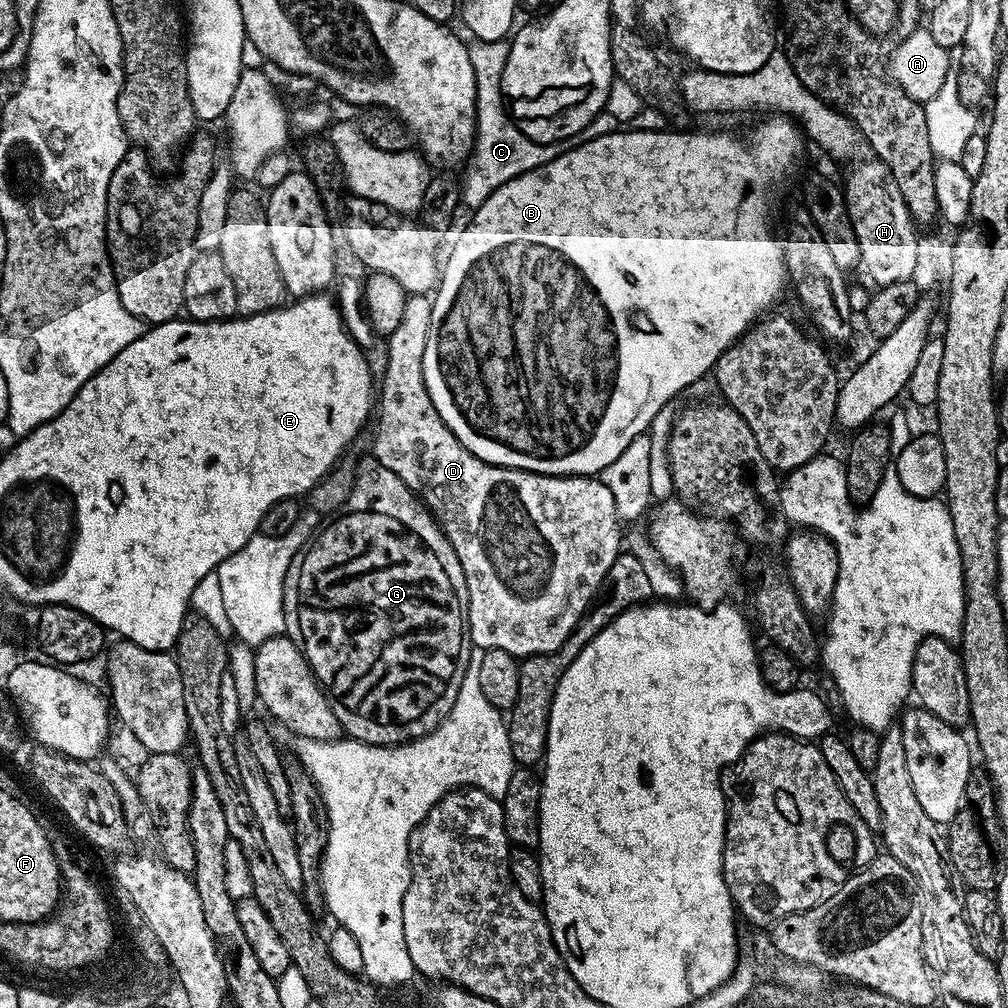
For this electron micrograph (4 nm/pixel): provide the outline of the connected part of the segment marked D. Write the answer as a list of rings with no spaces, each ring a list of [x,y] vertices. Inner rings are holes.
[[[412,294],[409,295],[406,306],[402,310],[402,322],[398,322],[398,330],[390,333],[386,339],[389,348],[389,361],[386,365],[385,380],[378,388],[378,412],[380,408],[380,417],[375,417],[377,434],[373,442],[372,452],[374,459],[382,466],[386,466],[386,470],[390,470],[394,474],[398,474],[398,478],[402,478],[402,482],[406,482],[406,486],[412,491],[415,496],[420,498],[421,504],[436,517],[436,523],[439,524],[441,530],[446,534],[446,538],[450,542],[450,546],[454,546],[454,554],[458,554],[458,562],[462,562],[462,570],[466,574],[466,590],[468,591],[468,638],[473,645],[480,650],[506,650],[512,656],[523,658],[525,656],[537,656],[538,654],[546,654],[558,650],[558,646],[562,646],[562,642],[566,642],[566,638],[574,630],[574,626],[578,622],[578,618],[587,610],[589,604],[592,603],[597,592],[600,591],[600,584],[606,578],[606,574],[610,570],[610,566],[614,566],[614,558],[619,556],[622,551],[622,540],[620,544],[620,529],[622,523],[618,516],[618,511],[615,509],[614,495],[610,494],[609,487],[605,486],[600,478],[596,476],[543,476],[537,472],[523,472],[517,468],[503,468],[497,464],[487,464],[482,462],[482,458],[478,458],[474,454],[470,454],[470,450],[466,450],[466,446],[462,446],[462,442],[458,442],[458,438],[454,438],[454,434],[446,426],[446,422],[442,422],[442,418],[438,414],[438,410],[434,410],[434,402],[430,402],[430,394],[426,390],[426,382],[422,374],[422,354],[426,354],[426,338],[430,338],[430,314],[432,313],[432,296],[428,294]]]

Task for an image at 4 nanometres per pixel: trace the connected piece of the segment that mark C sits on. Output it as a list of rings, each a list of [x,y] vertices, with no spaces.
[[[507,39],[482,40],[473,43],[468,50],[476,79],[476,142],[466,164],[468,173],[462,179],[462,200],[472,210],[480,208],[482,202],[498,190],[498,186],[506,186],[506,182],[550,162],[558,155],[556,144],[539,144],[526,138],[508,115],[504,92],[500,88],[500,79],[506,70],[508,45]]]

